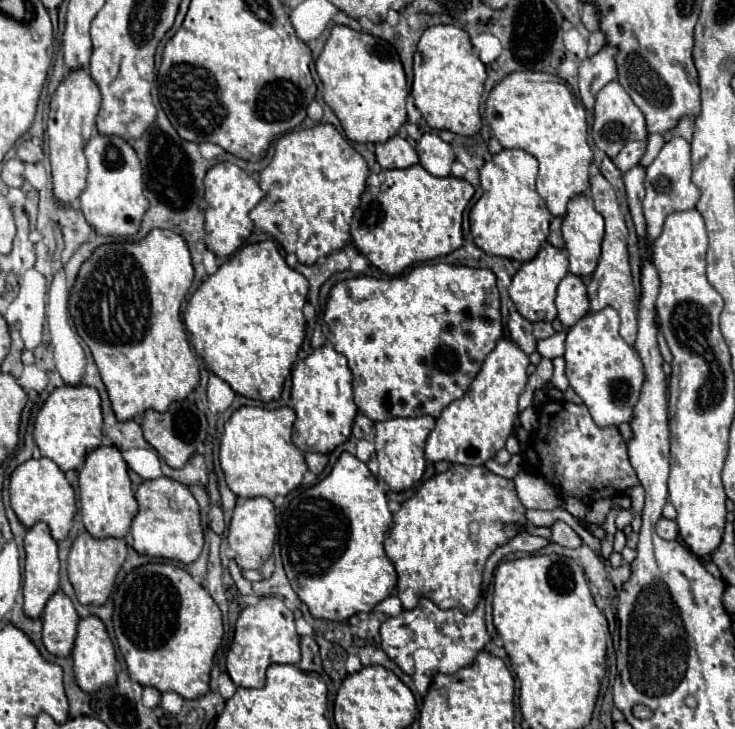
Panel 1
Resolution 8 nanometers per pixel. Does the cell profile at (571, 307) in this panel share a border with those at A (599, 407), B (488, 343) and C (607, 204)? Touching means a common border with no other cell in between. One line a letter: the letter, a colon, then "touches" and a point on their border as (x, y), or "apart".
A: touches (578, 319)
B: apart
C: touches (587, 295)

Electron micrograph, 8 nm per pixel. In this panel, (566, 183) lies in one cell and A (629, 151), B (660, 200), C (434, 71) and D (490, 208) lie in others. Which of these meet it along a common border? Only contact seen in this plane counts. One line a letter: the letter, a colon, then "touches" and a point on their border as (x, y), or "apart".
A: apart
B: apart
C: touches (481, 111)
D: touches (542, 197)

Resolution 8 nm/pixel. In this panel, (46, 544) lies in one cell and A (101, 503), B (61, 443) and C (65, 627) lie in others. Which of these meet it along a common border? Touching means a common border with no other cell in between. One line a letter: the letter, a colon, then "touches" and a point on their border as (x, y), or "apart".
A: apart
B: apart
C: touches (46, 602)

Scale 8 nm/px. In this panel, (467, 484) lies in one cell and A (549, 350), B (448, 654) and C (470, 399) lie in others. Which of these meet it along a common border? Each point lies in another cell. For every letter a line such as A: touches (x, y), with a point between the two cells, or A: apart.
A: apart
B: touches (443, 608)
C: touches (468, 464)

